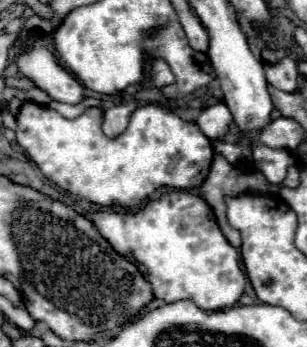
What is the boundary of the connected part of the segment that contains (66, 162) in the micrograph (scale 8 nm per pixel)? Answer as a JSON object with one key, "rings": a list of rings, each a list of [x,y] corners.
{"rings":[[[26,101],[16,115],[16,123],[18,145],[38,165],[46,179],[60,189],[102,207],[136,207],[158,187],[184,191],[200,187],[214,157],[210,139],[196,123],[186,123],[160,105],[138,107],[132,113],[126,131],[116,137],[104,135],[104,111],[100,107],[88,107],[76,119],[66,119],[54,109]]]}

